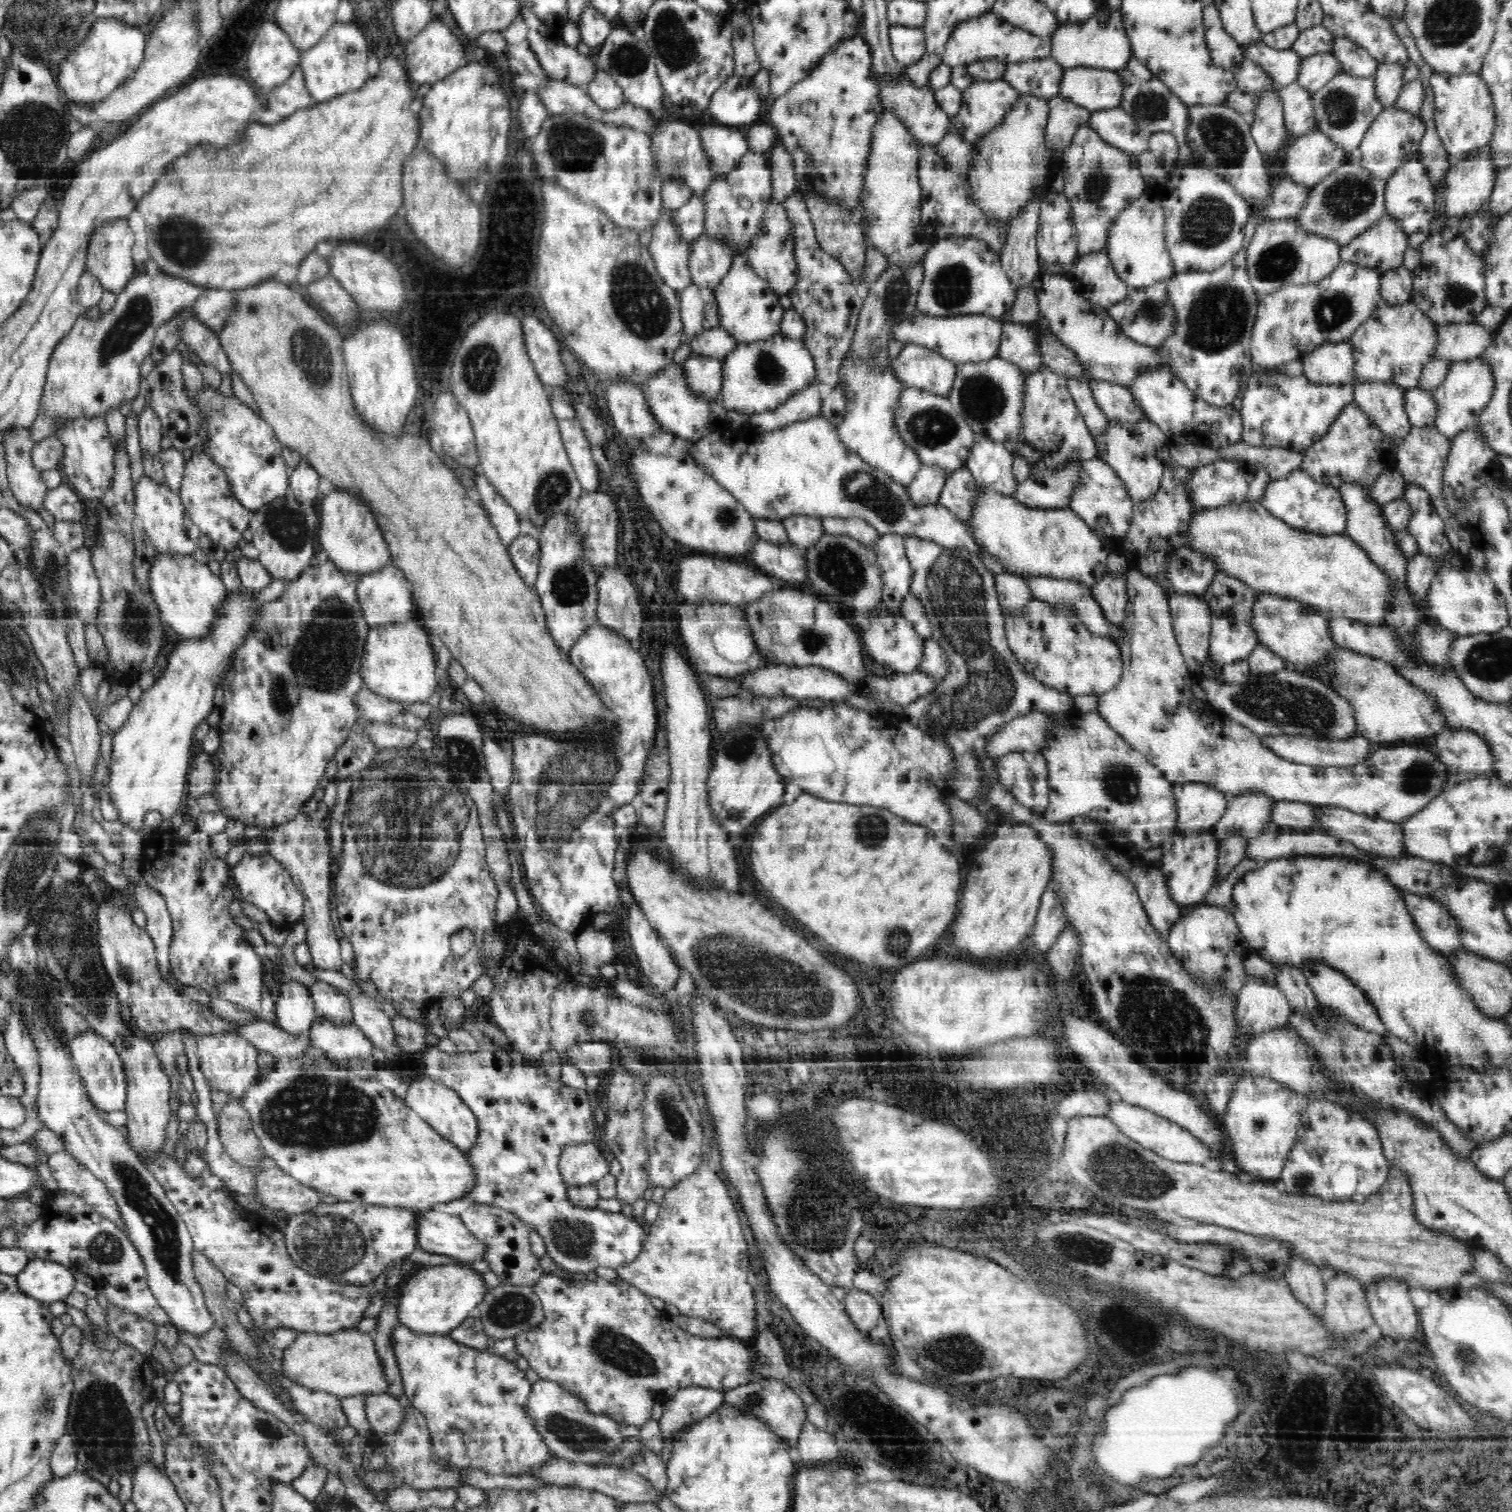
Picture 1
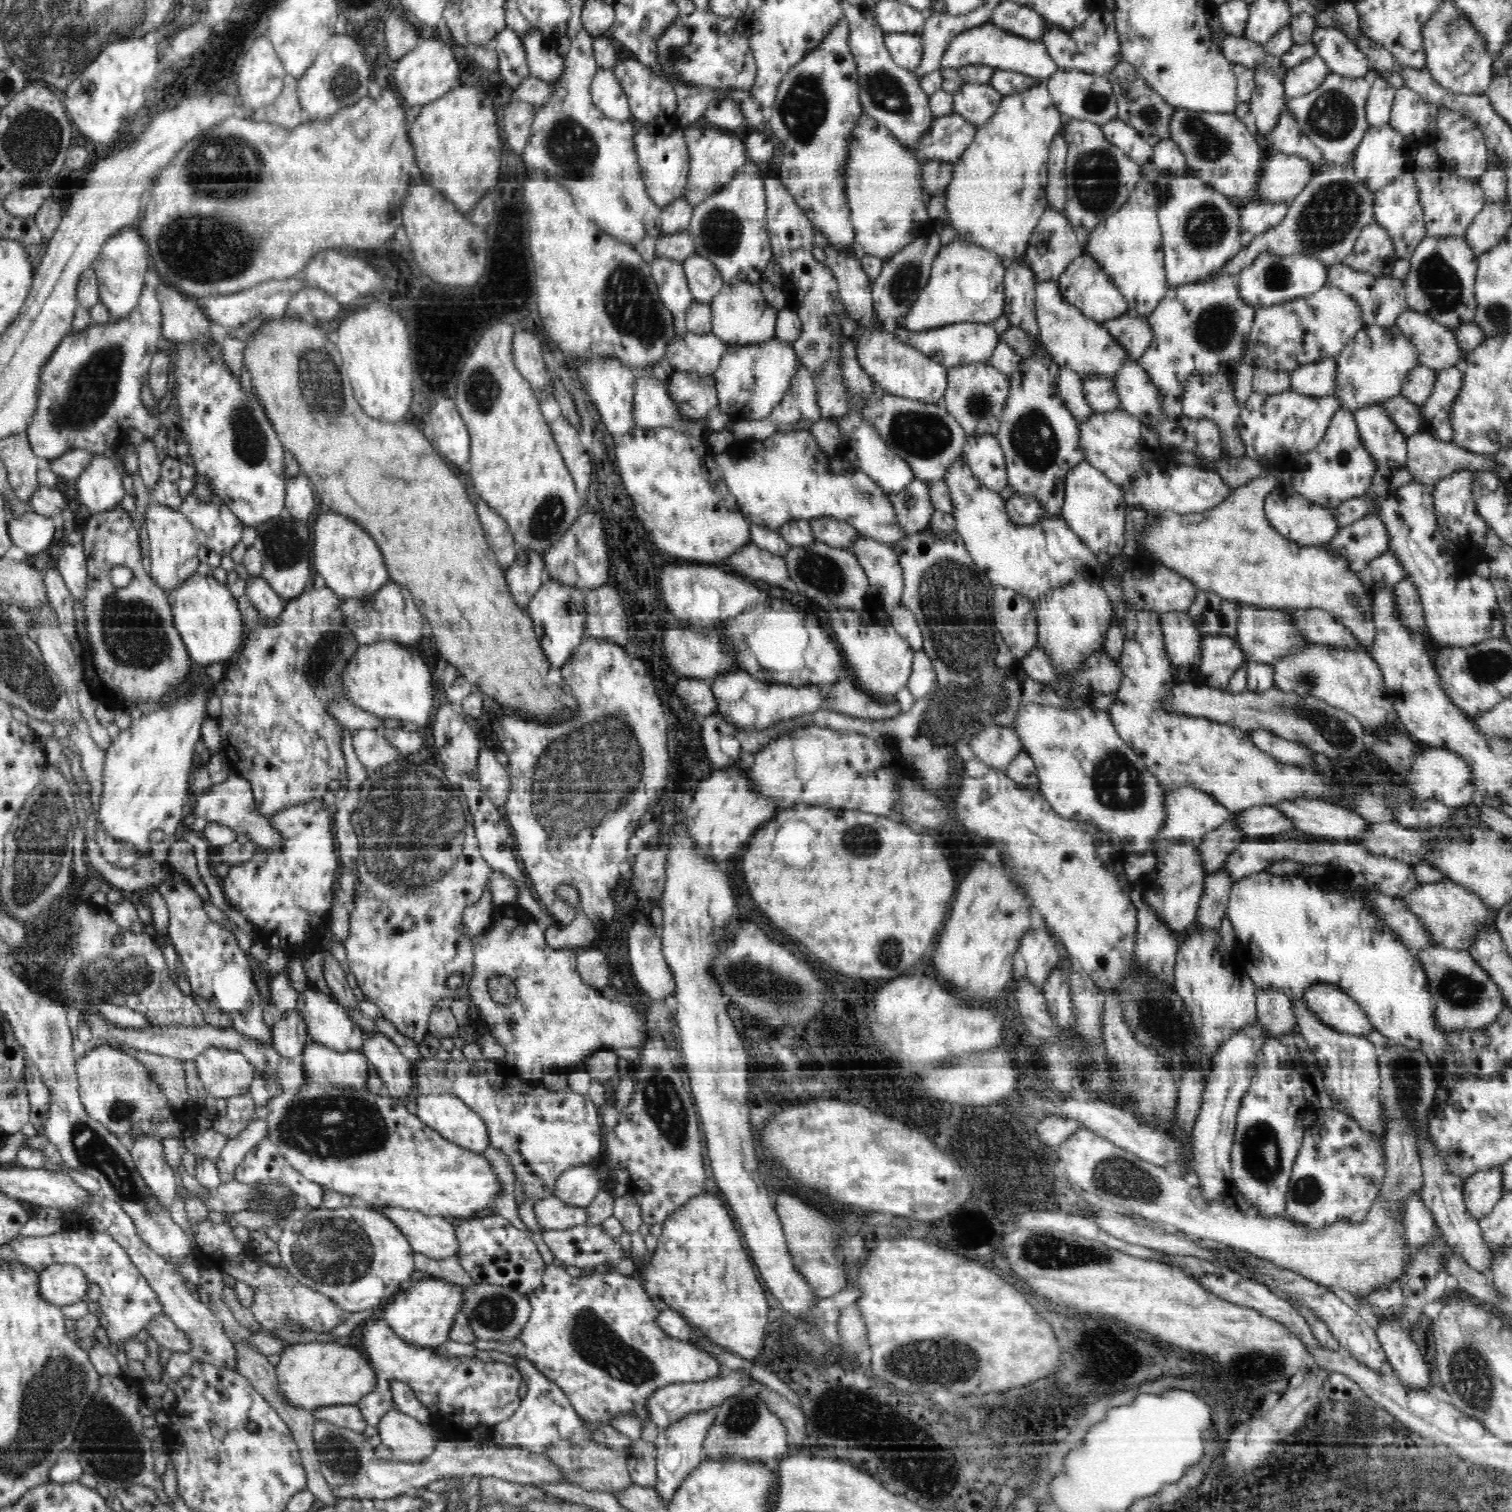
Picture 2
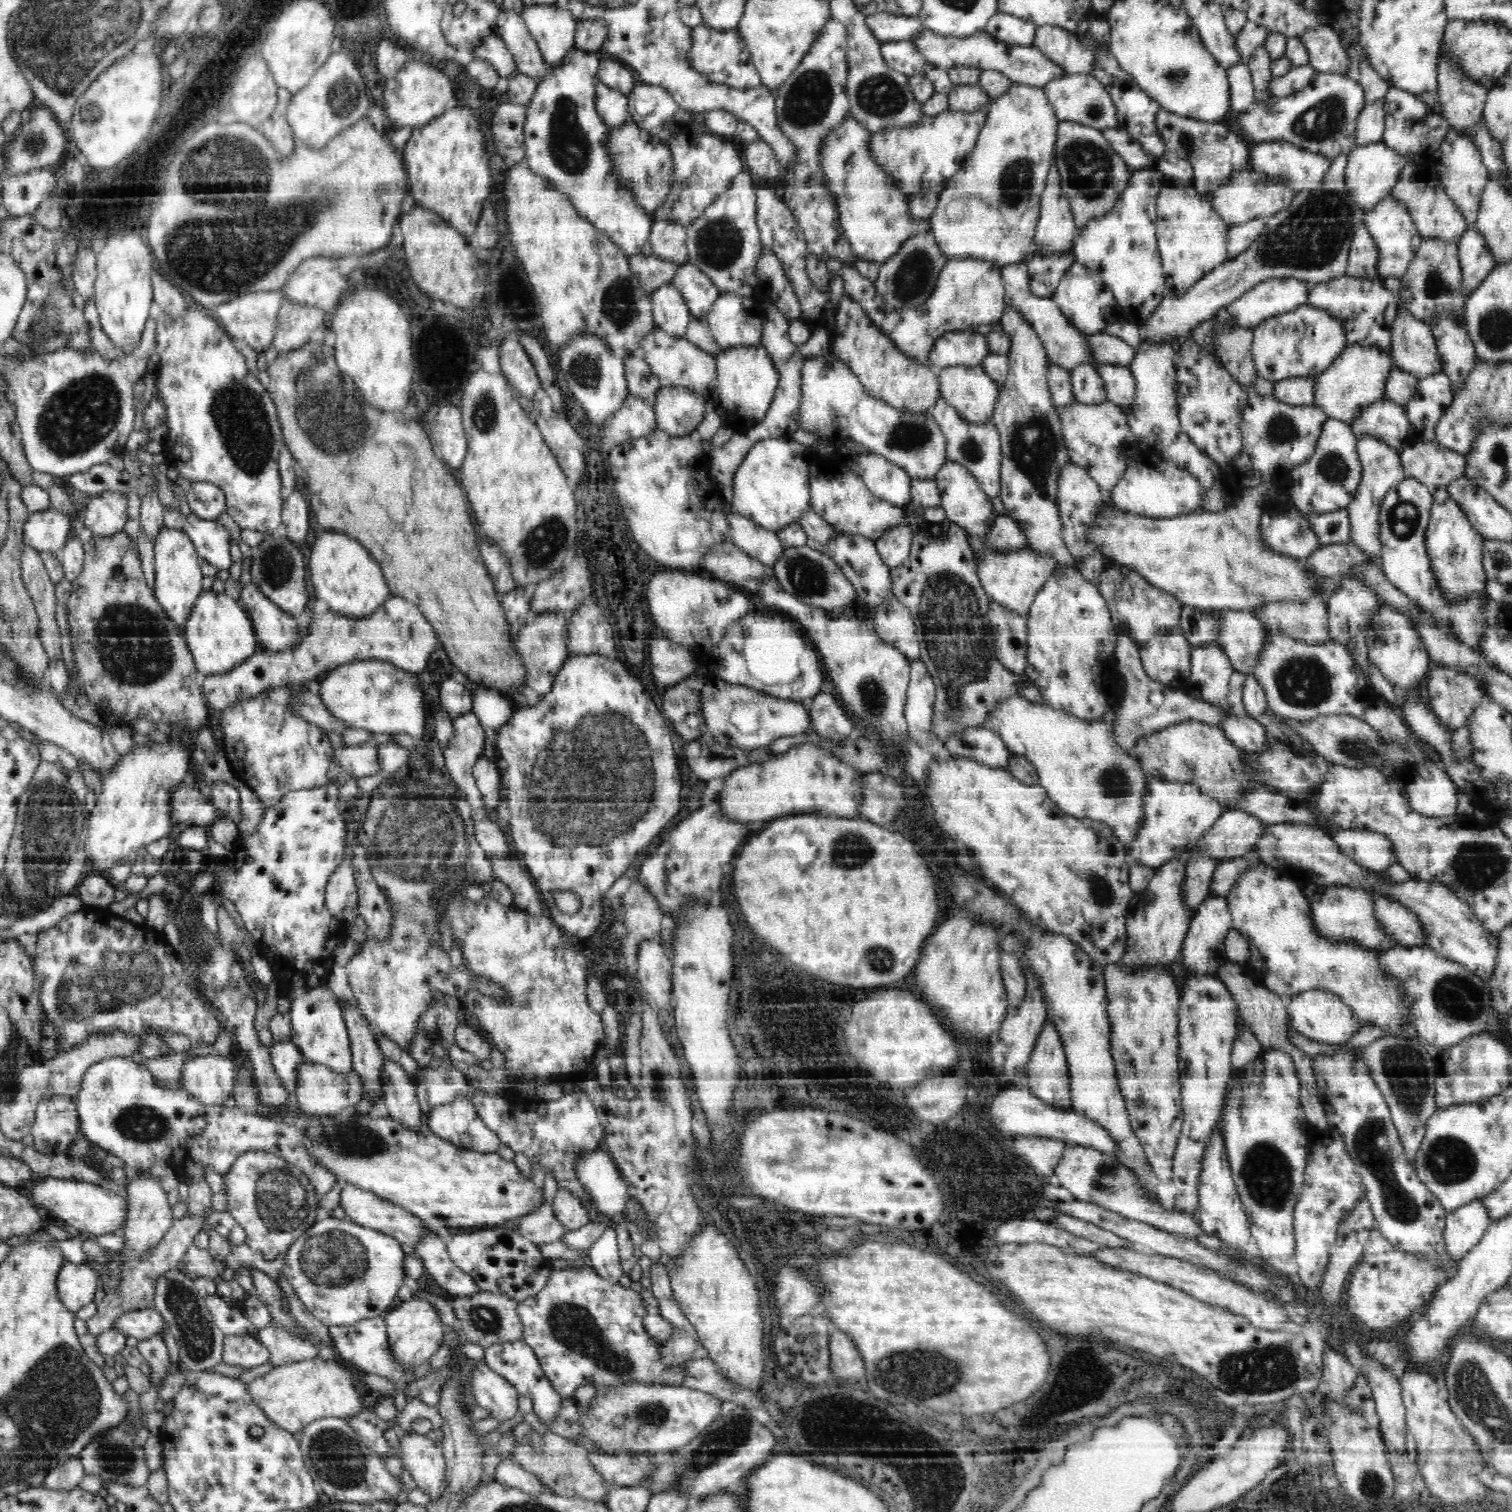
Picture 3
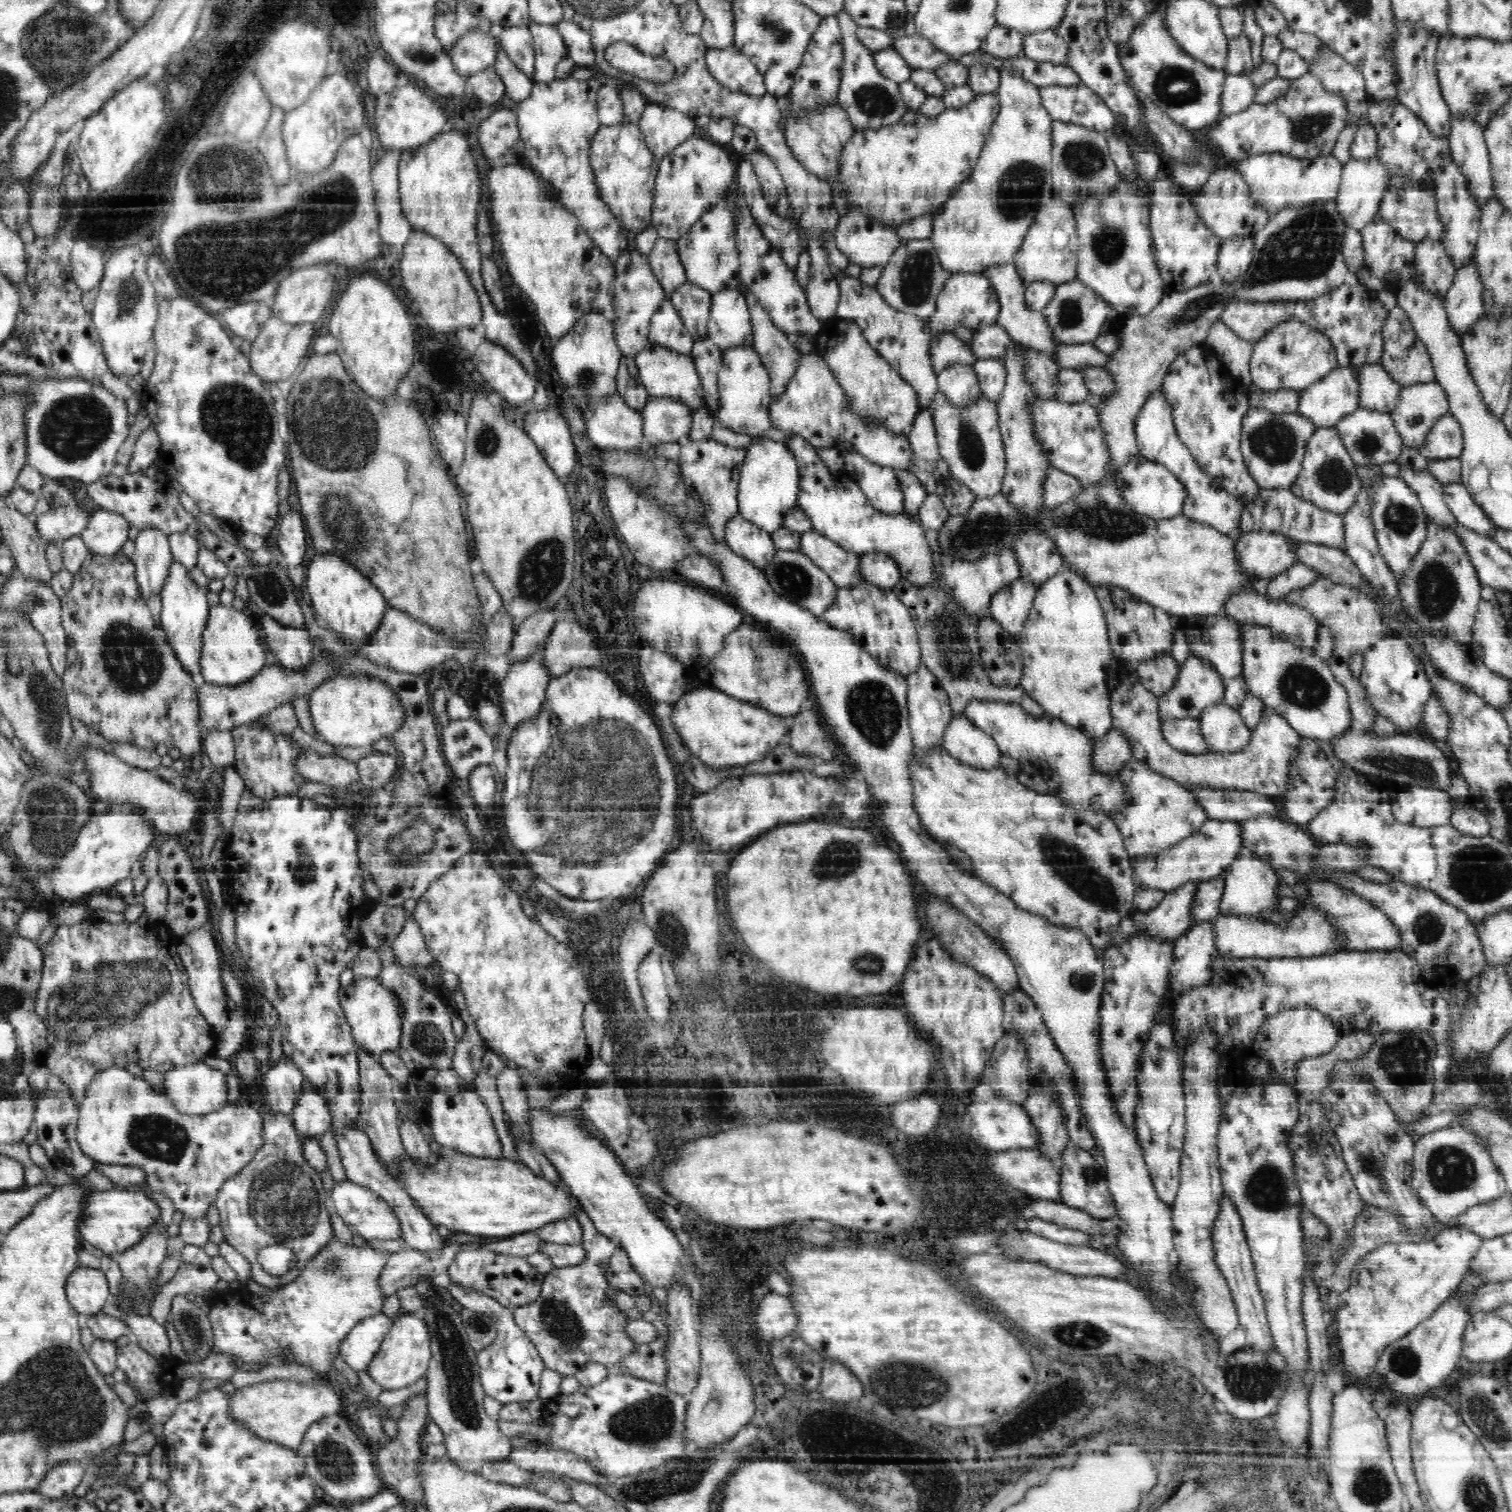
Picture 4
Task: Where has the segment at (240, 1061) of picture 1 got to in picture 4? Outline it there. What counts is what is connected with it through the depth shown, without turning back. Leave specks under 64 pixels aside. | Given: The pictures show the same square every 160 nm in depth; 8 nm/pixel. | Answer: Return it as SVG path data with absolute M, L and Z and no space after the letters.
M205 1063L173 1068L164 1072L164 1079L164 1088L160 1091L166 1094L170 1101L178 1107L178 1111L184 1114L208 1114L229 1104L227 1075Z

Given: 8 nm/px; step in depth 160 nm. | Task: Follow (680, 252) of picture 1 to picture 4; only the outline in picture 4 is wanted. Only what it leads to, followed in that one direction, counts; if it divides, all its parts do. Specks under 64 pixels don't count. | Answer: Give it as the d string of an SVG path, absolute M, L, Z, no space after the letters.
M668 298L650 321L649 341L682 355L691 354L695 340L687 334L686 327L679 320L678 311Z

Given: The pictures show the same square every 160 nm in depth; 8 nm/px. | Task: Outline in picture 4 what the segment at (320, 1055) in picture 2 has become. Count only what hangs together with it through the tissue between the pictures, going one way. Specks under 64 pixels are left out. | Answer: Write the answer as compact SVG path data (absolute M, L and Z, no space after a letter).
M304 1081L300 1099L294 1105L292 1121L300 1136L320 1137L330 1129L331 1114L328 1103Z

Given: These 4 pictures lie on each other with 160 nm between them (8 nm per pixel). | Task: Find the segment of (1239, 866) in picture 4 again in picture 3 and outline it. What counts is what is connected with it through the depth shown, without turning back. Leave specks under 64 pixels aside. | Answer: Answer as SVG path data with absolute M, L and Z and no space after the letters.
M1266 864L1252 865L1241 873L1225 899L1232 915L1233 929L1249 942L1249 964L1260 975L1264 975L1268 990L1286 999L1312 989L1329 990L1337 994L1362 1023L1375 1025L1382 1031L1388 1030L1392 1035L1418 1036L1414 1031L1404 1031L1402 1016L1406 1014L1406 1010L1401 1002L1399 988L1393 980L1381 974L1374 951L1354 941L1338 942L1319 938L1311 930L1310 903L1306 902L1306 895L1293 878L1286 877Z

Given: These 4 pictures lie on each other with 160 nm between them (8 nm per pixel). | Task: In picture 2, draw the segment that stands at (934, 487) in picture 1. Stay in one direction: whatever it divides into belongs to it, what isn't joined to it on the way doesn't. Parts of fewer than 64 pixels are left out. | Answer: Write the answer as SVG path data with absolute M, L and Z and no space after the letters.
M914 478L900 494L890 495L897 528L904 537L924 531L935 511L927 492L929 484Z

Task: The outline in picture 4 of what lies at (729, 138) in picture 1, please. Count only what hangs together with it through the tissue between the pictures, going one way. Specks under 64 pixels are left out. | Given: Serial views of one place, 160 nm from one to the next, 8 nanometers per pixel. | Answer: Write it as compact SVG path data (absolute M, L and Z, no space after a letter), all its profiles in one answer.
M692 135L675 146L657 164L651 225L658 236L675 241L684 238L708 209L727 196L730 182L736 179L736 170L728 151L705 136Z

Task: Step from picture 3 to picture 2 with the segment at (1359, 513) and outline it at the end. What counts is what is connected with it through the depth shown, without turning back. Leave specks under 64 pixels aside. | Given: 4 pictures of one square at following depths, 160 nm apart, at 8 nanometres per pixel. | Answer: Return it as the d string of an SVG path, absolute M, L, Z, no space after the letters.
M1376 403L1373 406L1354 411L1354 419L1358 425L1358 433L1364 441L1364 447L1374 459L1374 478L1366 495L1374 500L1386 500L1395 489L1414 480L1412 473L1407 469L1407 436L1396 427L1392 417L1386 413L1384 403Z

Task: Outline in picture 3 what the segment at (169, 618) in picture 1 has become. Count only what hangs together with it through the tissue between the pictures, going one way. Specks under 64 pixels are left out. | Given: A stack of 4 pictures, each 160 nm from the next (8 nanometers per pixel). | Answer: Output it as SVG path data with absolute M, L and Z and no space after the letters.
M206 590L202 593L184 630L184 639L201 677L226 675L246 660L250 660L261 647L257 642L249 613L240 601L233 600L225 592L217 594Z

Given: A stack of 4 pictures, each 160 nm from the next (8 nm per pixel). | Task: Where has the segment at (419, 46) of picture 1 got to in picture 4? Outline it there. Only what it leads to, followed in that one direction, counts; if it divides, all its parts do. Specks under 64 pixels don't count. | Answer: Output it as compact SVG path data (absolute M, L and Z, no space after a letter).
M410 82L406 86L398 86L392 92L379 96L375 113L374 124L382 147L386 151L398 149L400 154L410 150L420 150L426 144L430 144L436 136L442 135L450 126L450 120L446 119L446 112L440 104Z

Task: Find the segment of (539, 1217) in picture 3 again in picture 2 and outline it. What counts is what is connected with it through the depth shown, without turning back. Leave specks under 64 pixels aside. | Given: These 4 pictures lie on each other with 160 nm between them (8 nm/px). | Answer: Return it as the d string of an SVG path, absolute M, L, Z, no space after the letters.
M556 1195L538 1200L533 1210L542 1231L555 1231L581 1225L588 1220L586 1207L568 1205L556 1198Z

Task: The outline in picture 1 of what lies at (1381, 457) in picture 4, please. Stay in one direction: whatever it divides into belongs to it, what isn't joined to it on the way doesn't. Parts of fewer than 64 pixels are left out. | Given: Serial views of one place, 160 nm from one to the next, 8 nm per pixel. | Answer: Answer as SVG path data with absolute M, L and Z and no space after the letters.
M1420 387L1411 388L1405 391L1404 404L1413 427L1434 425L1434 420L1436 420L1434 392Z

